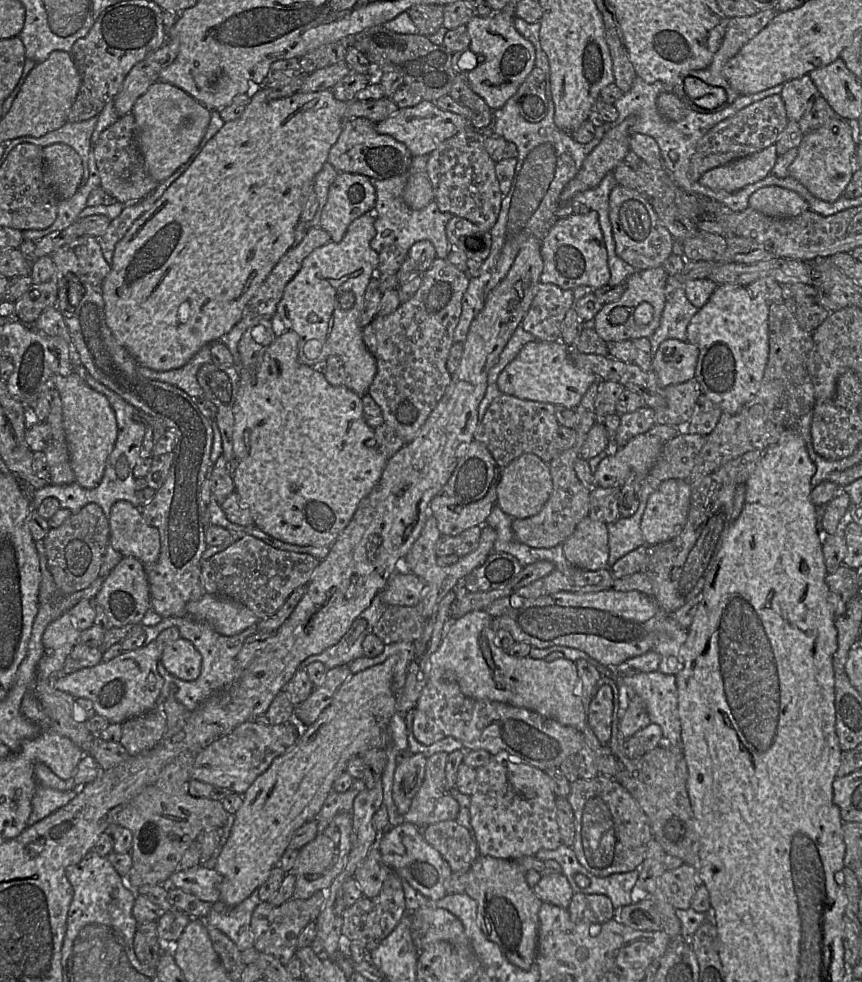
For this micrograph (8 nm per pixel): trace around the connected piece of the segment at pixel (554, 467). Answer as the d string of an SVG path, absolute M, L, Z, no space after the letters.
M600 379L596 380L586 391L579 405L575 408L578 423L574 428L576 431L576 442L568 450L560 452L549 464L552 478L552 493L542 510L531 517L524 519L513 519L512 530L517 540L532 548L551 548L563 544L573 533L577 524L589 513L590 488L585 486L577 477L574 470L574 462L580 457L587 433L596 423L594 400L601 386Z

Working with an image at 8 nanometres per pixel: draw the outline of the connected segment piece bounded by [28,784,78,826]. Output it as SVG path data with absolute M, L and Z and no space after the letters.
M38 784L31 802L32 811L28 819L28 826L66 806L77 794L78 790L76 789L59 791Z

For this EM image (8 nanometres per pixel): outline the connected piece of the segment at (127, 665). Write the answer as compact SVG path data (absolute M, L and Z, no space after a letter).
M177 627L162 631L147 645L129 652L123 652L108 662L100 662L90 668L60 675L55 681L57 690L72 695L75 699L86 698L93 703L96 714L105 717L109 723L122 724L129 718L156 709L156 702L164 681L157 668L164 647L180 638Z

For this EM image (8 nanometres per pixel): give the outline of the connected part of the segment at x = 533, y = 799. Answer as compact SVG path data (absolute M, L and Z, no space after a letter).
M505 752L493 756L489 763L476 771L476 790L471 796L470 821L480 855L501 860L520 860L536 856L540 850L556 850L562 844L557 822L557 797L553 792L552 781L544 771Z

